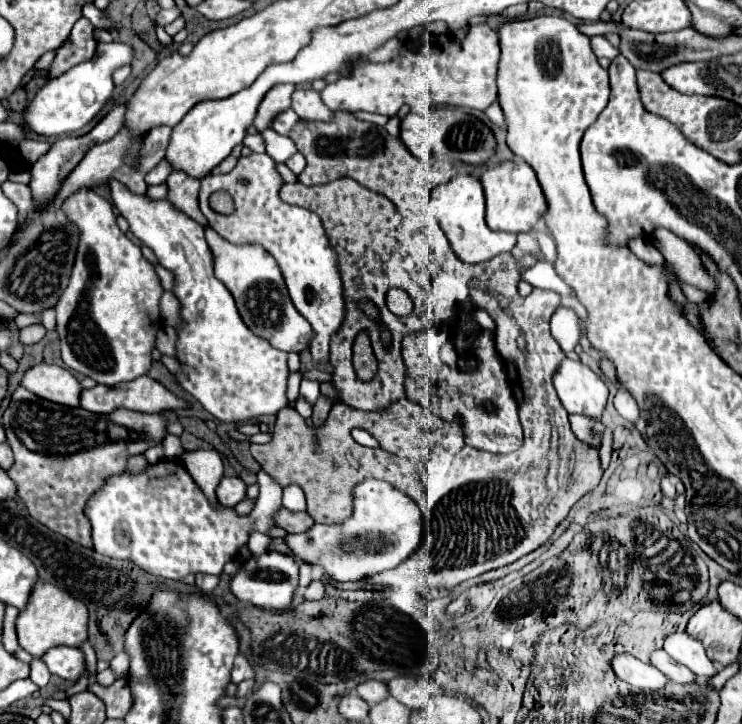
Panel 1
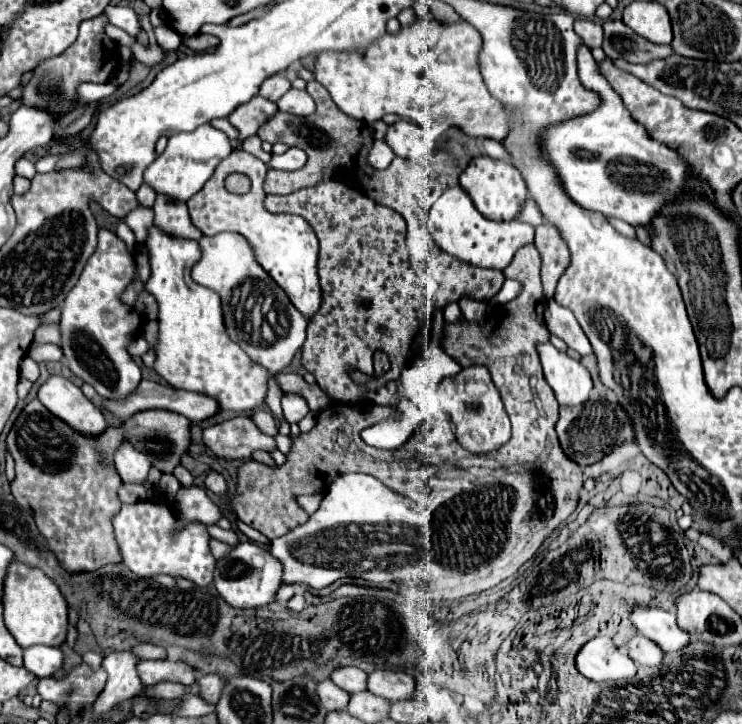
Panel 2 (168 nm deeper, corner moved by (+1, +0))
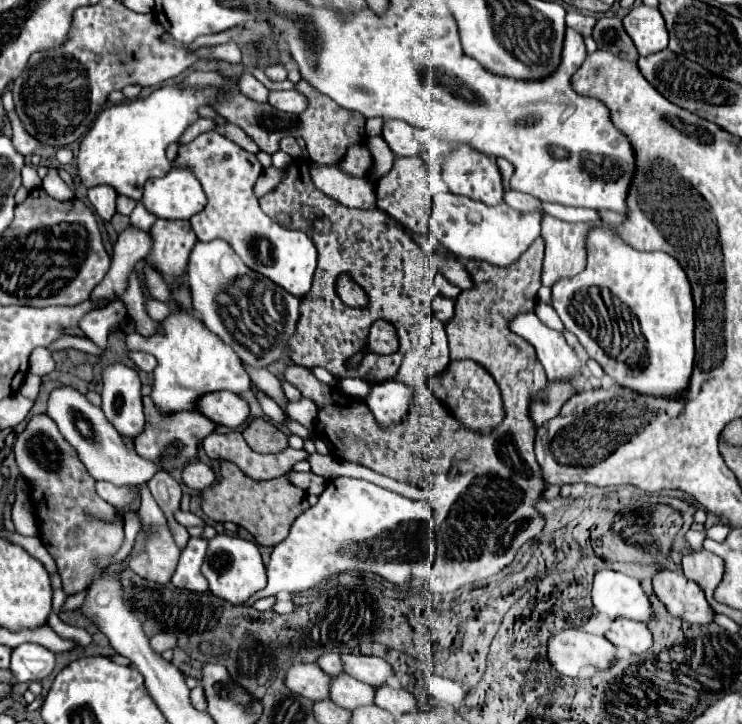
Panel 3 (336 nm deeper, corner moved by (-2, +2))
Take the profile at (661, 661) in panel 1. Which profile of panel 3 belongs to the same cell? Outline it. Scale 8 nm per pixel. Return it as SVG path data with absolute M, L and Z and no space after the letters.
M622 616L612 622L606 638L615 646L617 653L612 664L616 664L616 660L620 658L630 656L630 652L642 654L652 646L652 632L648 630L648 626Z

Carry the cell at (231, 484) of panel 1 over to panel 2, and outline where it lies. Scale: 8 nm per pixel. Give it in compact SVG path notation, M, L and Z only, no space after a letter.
M211 472L205 480L205 488L217 496L227 496L227 482L219 472Z

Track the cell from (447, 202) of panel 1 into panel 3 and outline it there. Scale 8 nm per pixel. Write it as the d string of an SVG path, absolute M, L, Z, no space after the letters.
M442 192L432 198L430 234L458 258L484 260L494 266L510 266L540 234L540 220L540 212L518 212L506 202L488 206L472 198Z

